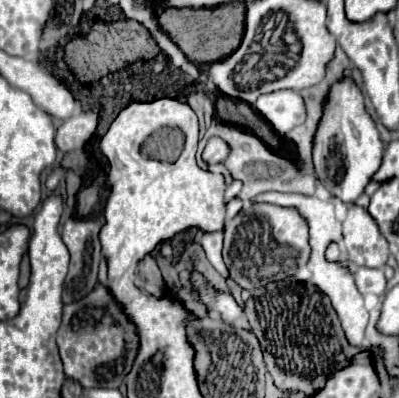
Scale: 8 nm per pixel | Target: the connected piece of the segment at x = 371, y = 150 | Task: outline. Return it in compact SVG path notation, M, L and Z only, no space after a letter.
M345 71L343 79L329 87L329 97L325 99L325 109L313 137L313 165L317 179L343 203L353 203L379 169L381 157L383 141L373 117L365 109L365 95L351 79L351 73Z

